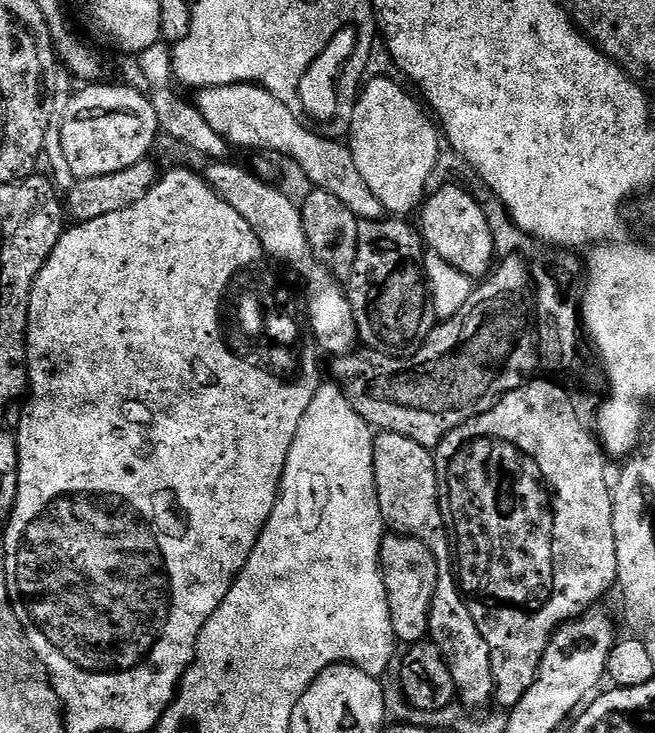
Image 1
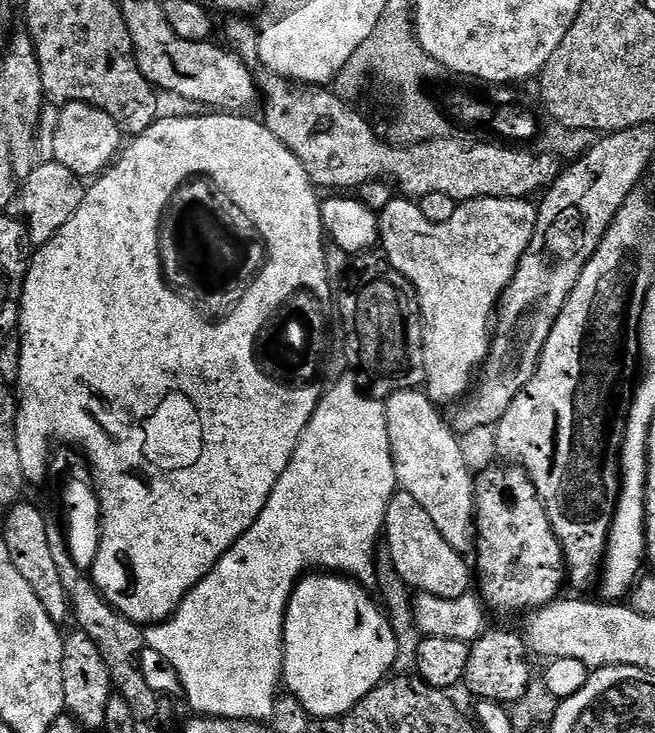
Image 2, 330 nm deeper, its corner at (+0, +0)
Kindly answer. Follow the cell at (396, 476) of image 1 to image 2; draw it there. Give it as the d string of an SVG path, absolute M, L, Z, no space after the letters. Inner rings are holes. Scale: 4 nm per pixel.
M397 491L393 496L388 513L384 519L384 532L386 533L386 547L393 555L394 566L397 567L398 574L402 576L408 587L417 593L429 592L438 598L447 600L457 600L463 596L469 595L468 572L470 576L470 564L468 564L461 553L456 552L447 542L446 538L435 528L434 522L431 521L430 515L414 500L408 493Z

